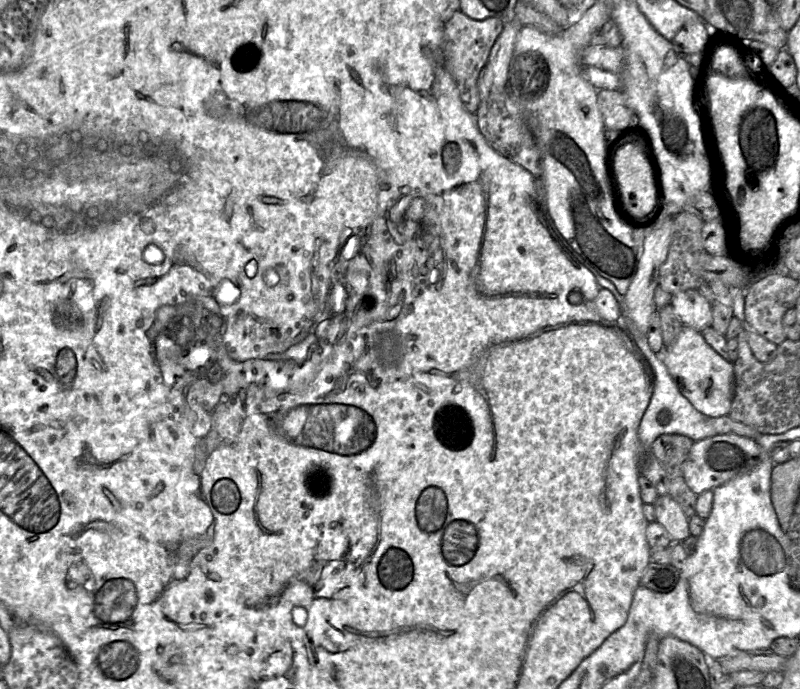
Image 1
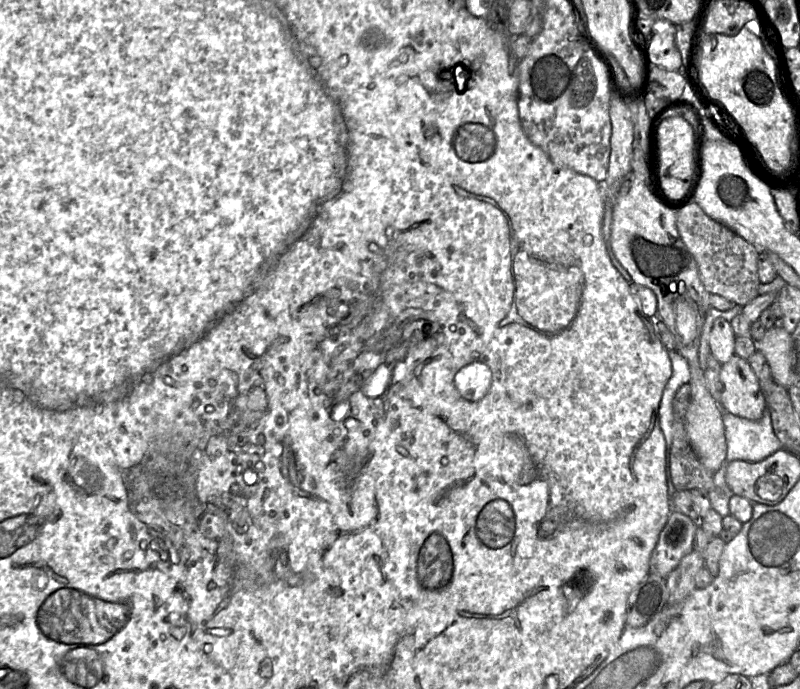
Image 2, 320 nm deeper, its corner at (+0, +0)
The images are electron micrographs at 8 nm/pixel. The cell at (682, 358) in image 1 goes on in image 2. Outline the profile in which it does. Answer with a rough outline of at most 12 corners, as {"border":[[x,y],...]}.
{"border":[[747,360],[721,365],[719,404],[752,421],[765,395]]}

